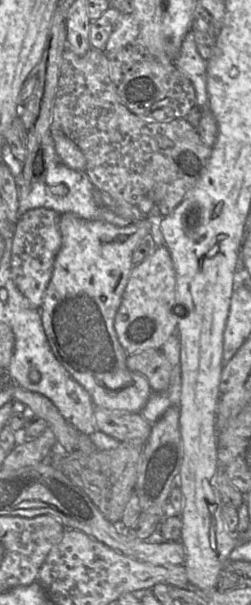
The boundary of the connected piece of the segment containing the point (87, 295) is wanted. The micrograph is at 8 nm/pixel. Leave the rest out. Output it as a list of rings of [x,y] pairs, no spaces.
[[[70,213],[60,215],[62,244],[39,313],[51,351],[88,392],[95,407],[138,413],[154,392],[142,374],[127,367],[129,354],[118,340],[114,322],[134,267],[133,251],[148,235],[163,245],[159,229],[162,217],[153,213],[140,222],[118,227],[102,220],[84,220]]]

